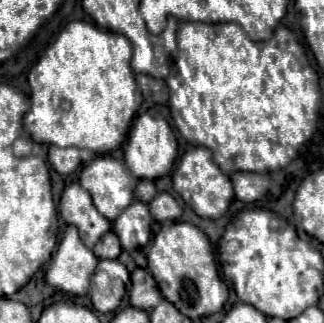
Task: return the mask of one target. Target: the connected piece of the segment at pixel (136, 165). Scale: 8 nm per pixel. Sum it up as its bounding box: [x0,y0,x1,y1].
[124,109,178,179]

